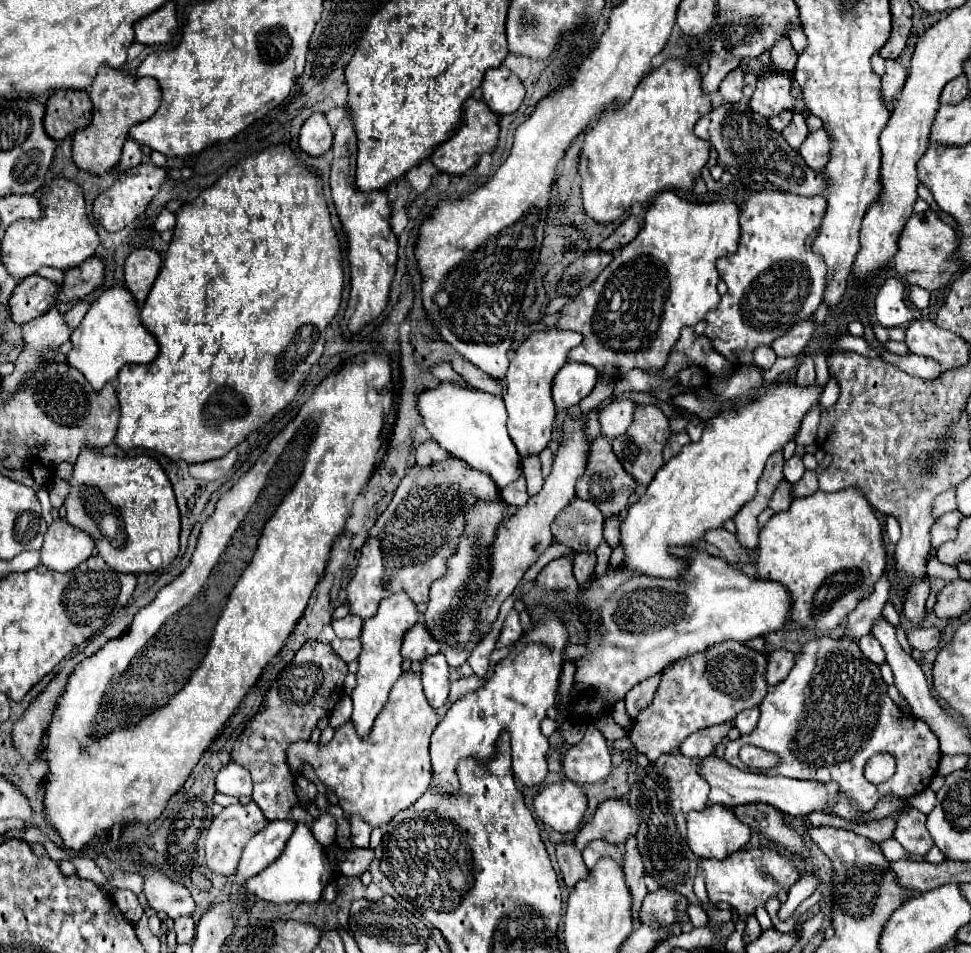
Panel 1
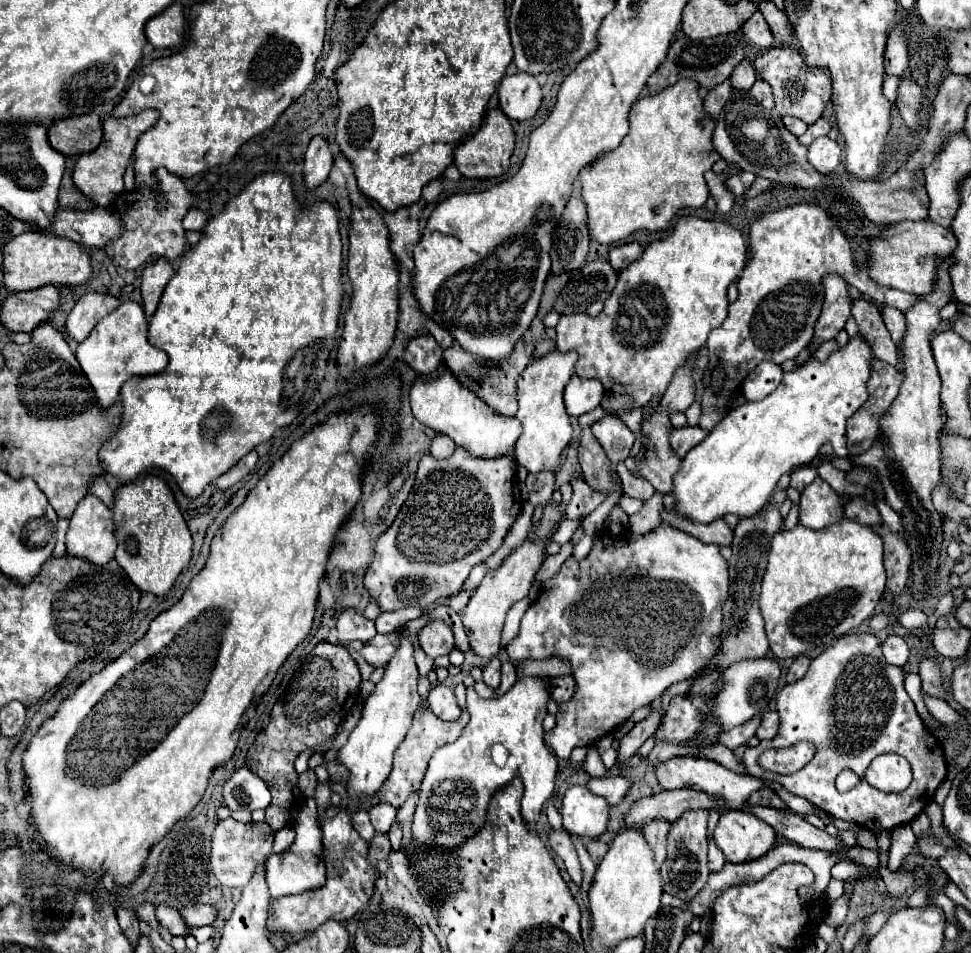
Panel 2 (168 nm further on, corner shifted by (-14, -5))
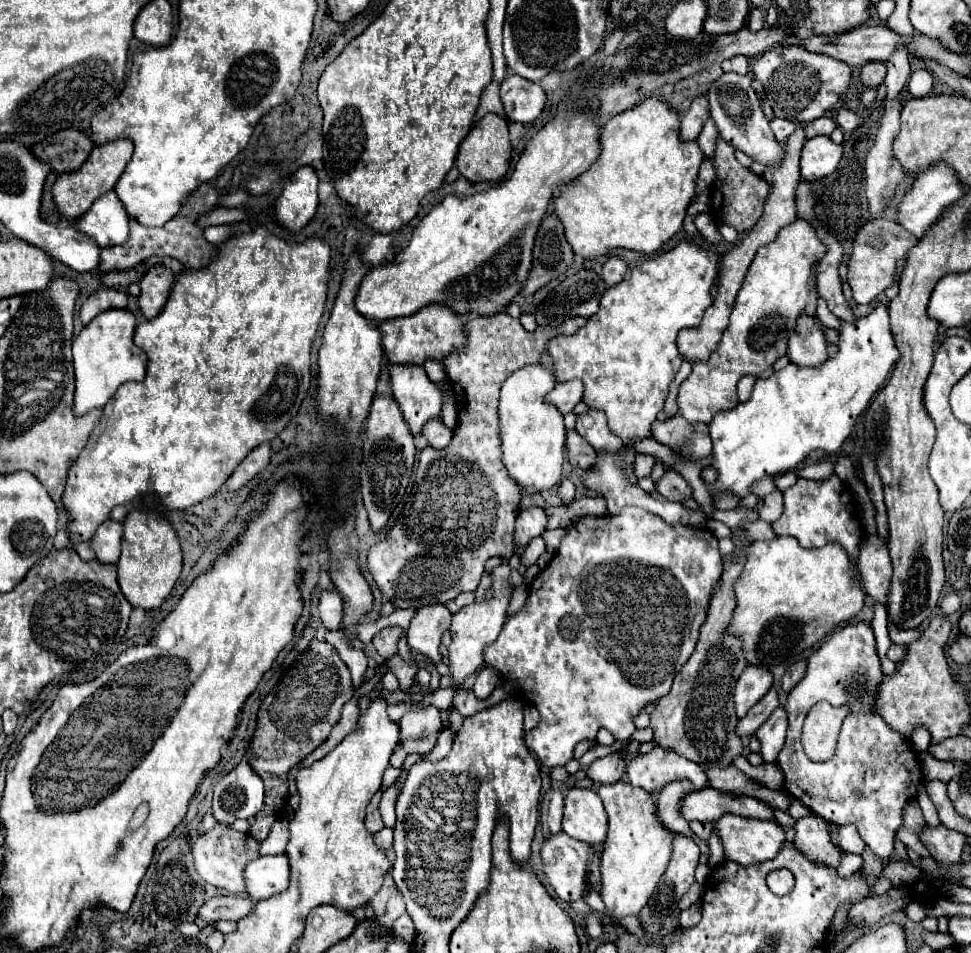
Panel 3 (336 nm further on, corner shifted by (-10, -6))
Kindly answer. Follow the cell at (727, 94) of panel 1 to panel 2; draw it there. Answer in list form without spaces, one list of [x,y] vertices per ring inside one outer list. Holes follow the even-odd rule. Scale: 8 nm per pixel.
[[[742,60],[734,68],[734,72],[730,76],[730,82],[732,82],[734,88],[740,88],[740,90],[750,90],[752,88],[752,84],[756,82],[756,72],[754,72],[750,60]]]

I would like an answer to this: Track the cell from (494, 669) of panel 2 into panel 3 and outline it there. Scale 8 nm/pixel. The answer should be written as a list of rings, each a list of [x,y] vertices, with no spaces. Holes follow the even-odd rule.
[[[486,665],[486,667],[482,667],[480,673],[476,675],[476,683],[474,683],[474,689],[472,689],[472,691],[476,693],[478,699],[486,699],[486,697],[494,691],[498,679],[500,679],[498,671],[496,671],[494,667]]]

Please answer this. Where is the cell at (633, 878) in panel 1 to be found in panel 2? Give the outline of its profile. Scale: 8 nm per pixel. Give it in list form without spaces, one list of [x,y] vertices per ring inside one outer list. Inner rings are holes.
[[[652,820],[652,822],[644,824],[644,836],[646,836],[648,844],[652,846],[652,850],[656,852],[658,864],[662,864],[662,860],[666,856],[666,838],[668,838],[670,826],[672,824],[668,820]]]

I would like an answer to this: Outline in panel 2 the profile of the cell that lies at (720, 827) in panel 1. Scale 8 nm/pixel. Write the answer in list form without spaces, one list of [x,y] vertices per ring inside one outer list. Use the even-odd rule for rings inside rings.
[[[726,810],[714,830],[714,840],[728,862],[740,864],[764,856],[776,844],[776,832],[754,814]]]

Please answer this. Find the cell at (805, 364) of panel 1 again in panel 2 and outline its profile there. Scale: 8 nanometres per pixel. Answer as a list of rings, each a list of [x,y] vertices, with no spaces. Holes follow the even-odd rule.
[[[835,339],[830,340],[828,342],[824,342],[824,344],[822,344],[820,348],[818,348],[818,352],[814,354],[814,358],[816,358],[816,360],[820,360],[820,362],[824,362],[824,360],[826,360],[826,358],[828,358],[830,354],[836,352],[837,350],[839,350],[839,347]]]

